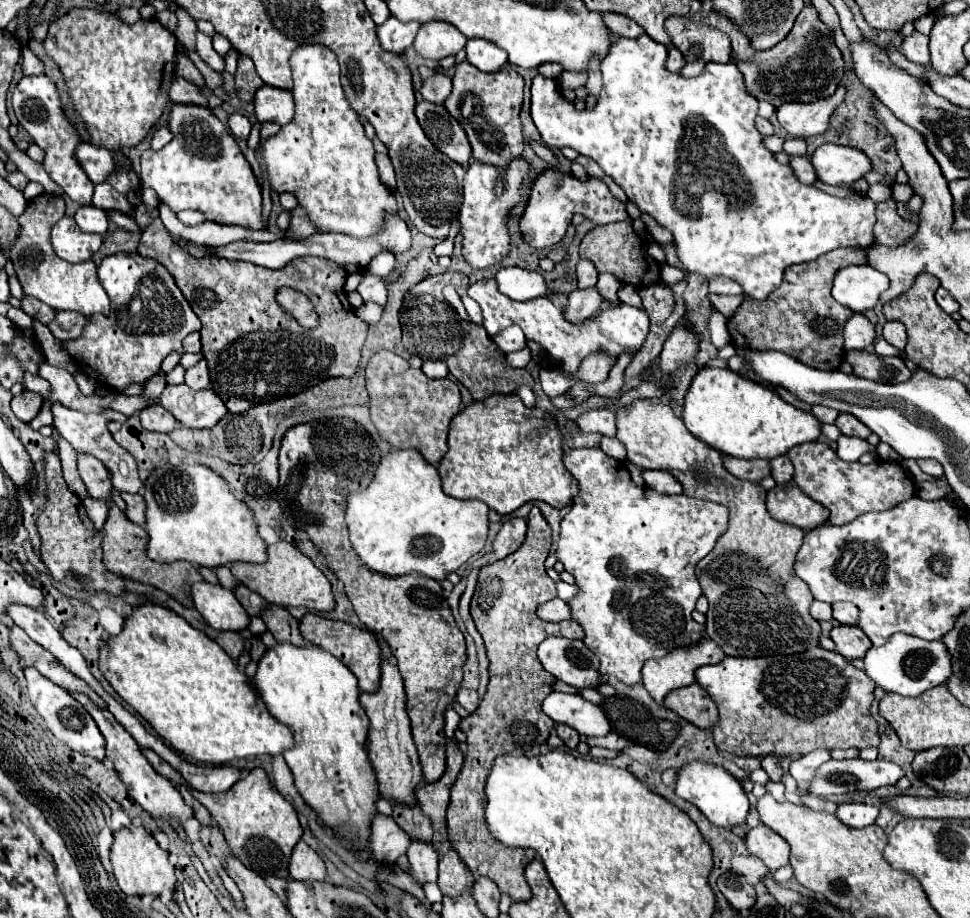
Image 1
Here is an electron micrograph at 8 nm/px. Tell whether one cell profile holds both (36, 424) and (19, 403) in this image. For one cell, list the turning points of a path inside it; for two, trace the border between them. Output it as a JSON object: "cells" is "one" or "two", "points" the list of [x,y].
{"cells":"two","points":[[29,423],[34,418],[36,418],[36,416],[38,416],[40,410],[43,409],[44,404]]}

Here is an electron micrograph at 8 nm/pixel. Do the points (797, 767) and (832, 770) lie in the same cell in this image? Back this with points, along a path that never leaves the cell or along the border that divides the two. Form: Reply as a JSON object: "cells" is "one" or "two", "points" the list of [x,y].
{"cells":"two","points":[[808,790],[809,787],[811,787],[812,785],[813,779],[815,778],[815,775],[817,774],[819,767],[825,761],[831,759]]}

